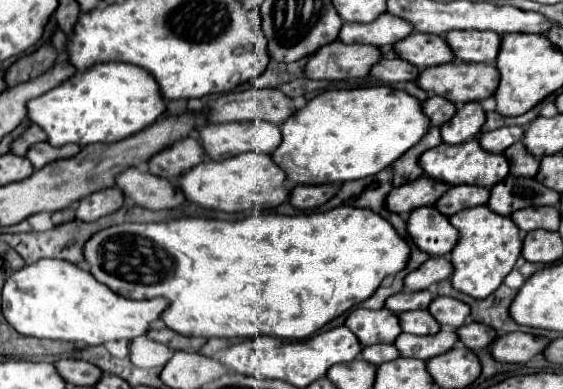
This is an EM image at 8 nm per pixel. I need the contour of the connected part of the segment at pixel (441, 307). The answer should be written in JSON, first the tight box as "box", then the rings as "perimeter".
{"box":[428,297,470,327],"perimeter":[[[436,297],[430,303],[428,311],[440,325],[452,325],[452,327],[464,325],[470,315],[470,307],[458,299],[452,299],[452,297]]]}

